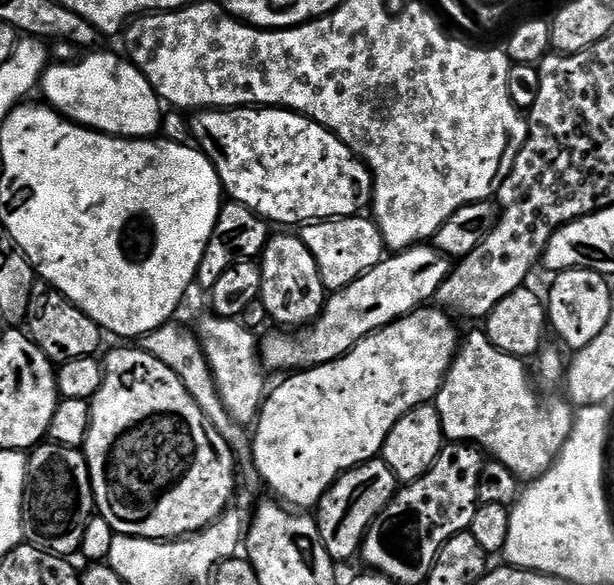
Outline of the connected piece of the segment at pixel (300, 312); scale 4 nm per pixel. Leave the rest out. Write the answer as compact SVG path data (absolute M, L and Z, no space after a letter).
M276 231L271 234L263 253L258 258L262 287L259 304L277 321L280 327L308 327L324 310L326 290L322 283L322 275L318 275L318 263L314 263L314 255L310 255L310 247L295 232Z

